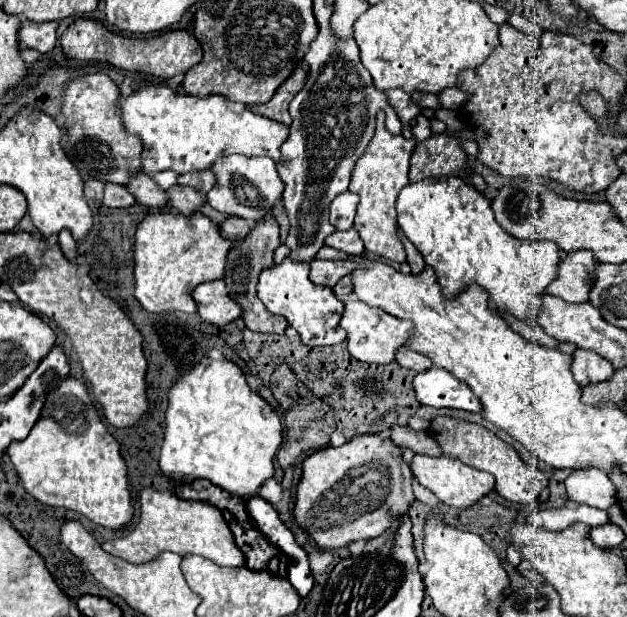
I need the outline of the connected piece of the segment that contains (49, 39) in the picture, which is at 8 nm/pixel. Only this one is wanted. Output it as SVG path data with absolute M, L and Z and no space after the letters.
M25 19L19 29L19 41L31 49L37 49L41 53L47 53L53 49L57 41L57 21L47 21L47 23L33 23Z

